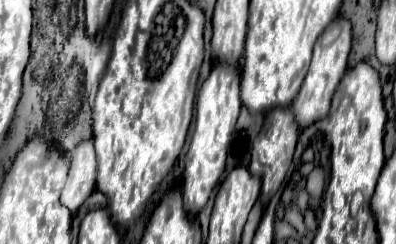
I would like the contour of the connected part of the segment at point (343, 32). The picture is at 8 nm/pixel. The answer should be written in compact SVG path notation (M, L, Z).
M334 18L328 28L320 34L320 38L314 44L314 54L312 62L308 68L308 74L304 78L304 84L298 92L298 96L292 102L292 112L300 128L310 126L312 122L324 118L330 108L332 94L342 78L342 74L348 68L348 54L350 54L350 42L352 42L352 32L350 32L350 22L346 18Z

